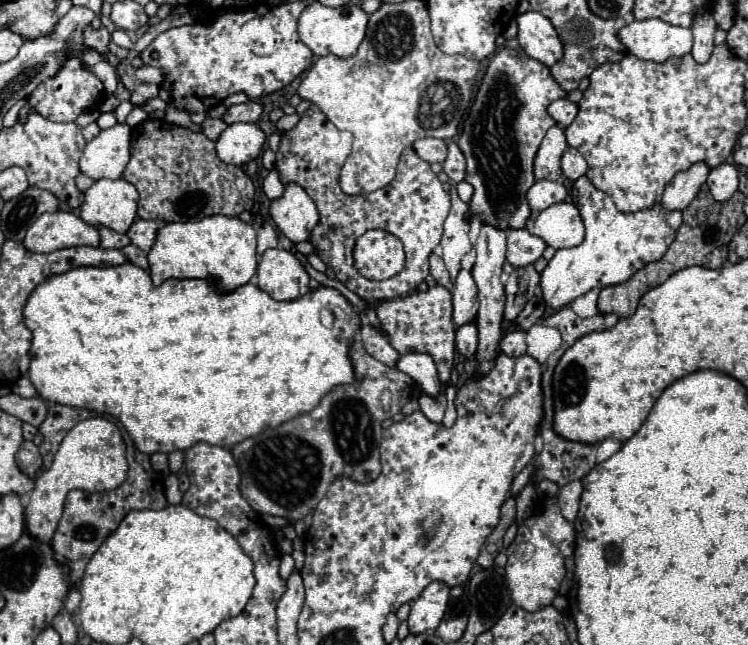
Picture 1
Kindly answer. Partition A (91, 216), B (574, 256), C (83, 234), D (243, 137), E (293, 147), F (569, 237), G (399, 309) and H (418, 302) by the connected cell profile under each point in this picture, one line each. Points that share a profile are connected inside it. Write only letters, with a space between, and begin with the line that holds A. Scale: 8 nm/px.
A
B
C
D
E
F
G H

